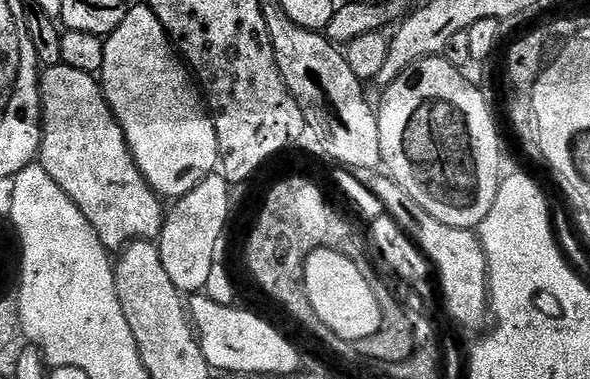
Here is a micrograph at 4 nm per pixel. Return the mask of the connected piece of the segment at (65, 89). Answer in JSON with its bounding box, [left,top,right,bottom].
[38,64,165,252]

